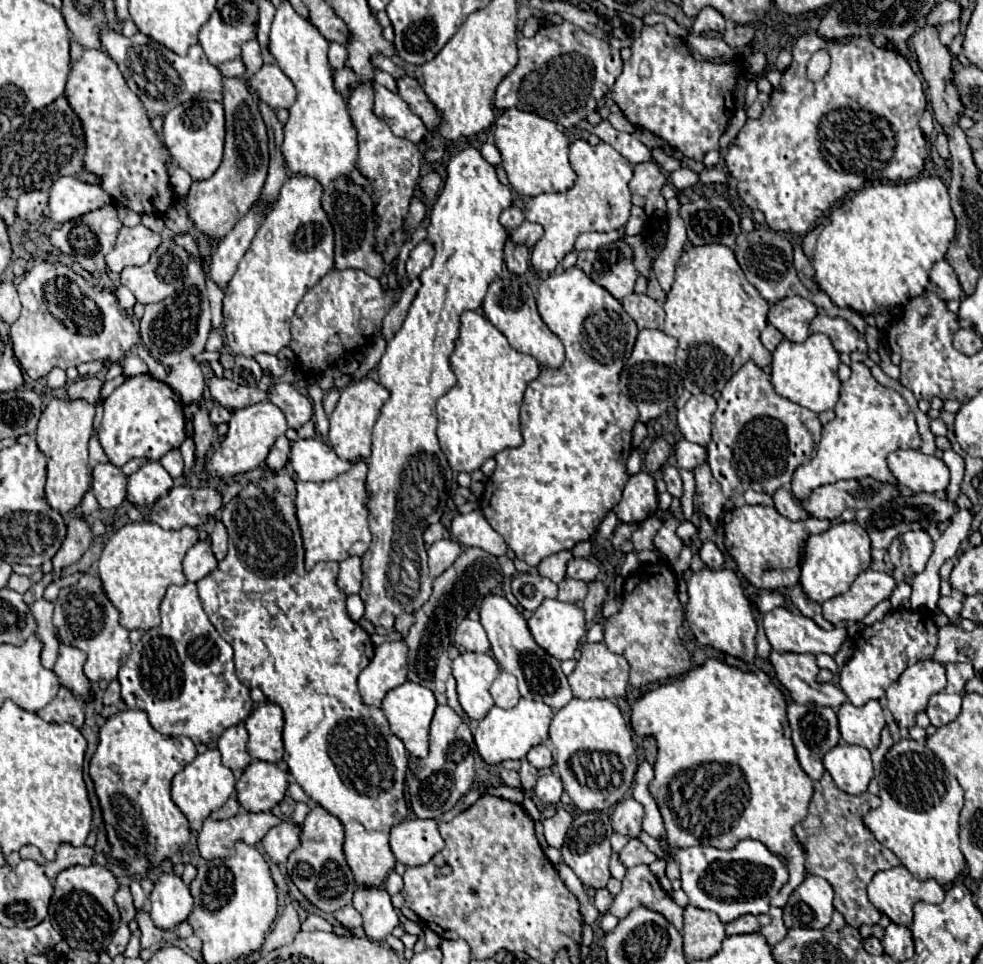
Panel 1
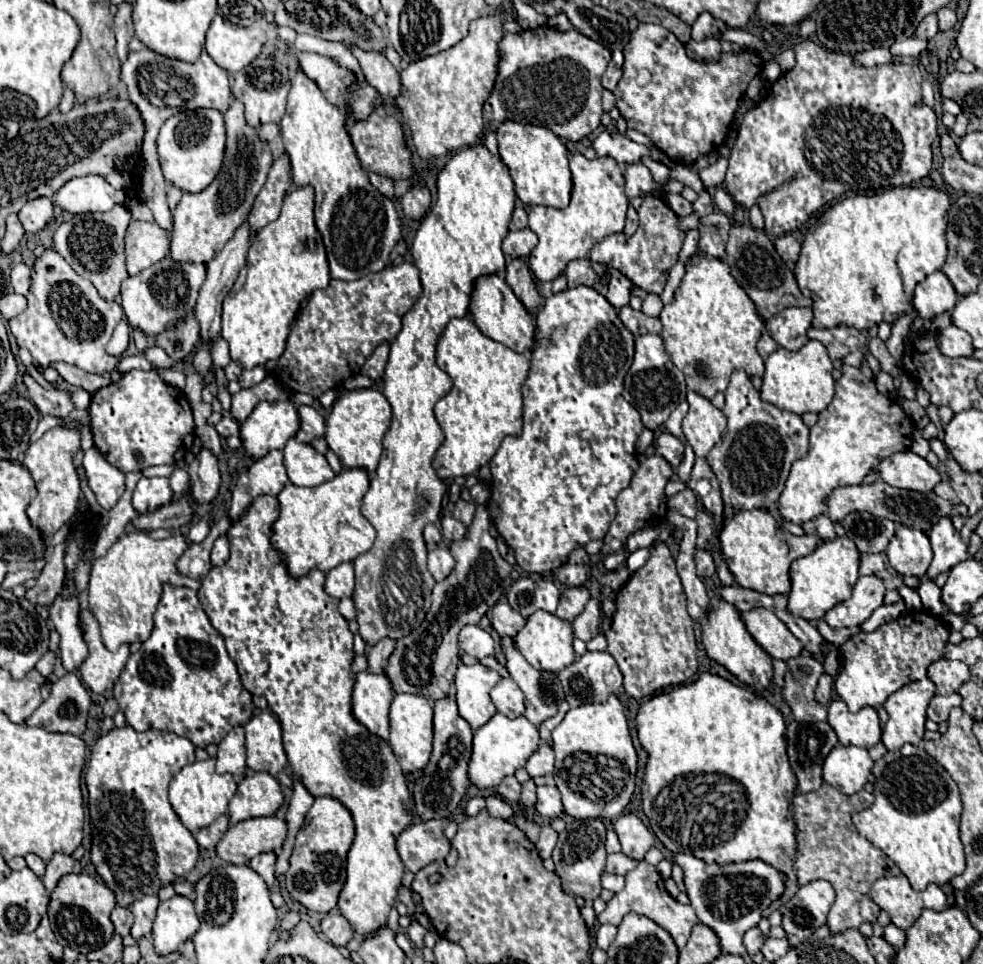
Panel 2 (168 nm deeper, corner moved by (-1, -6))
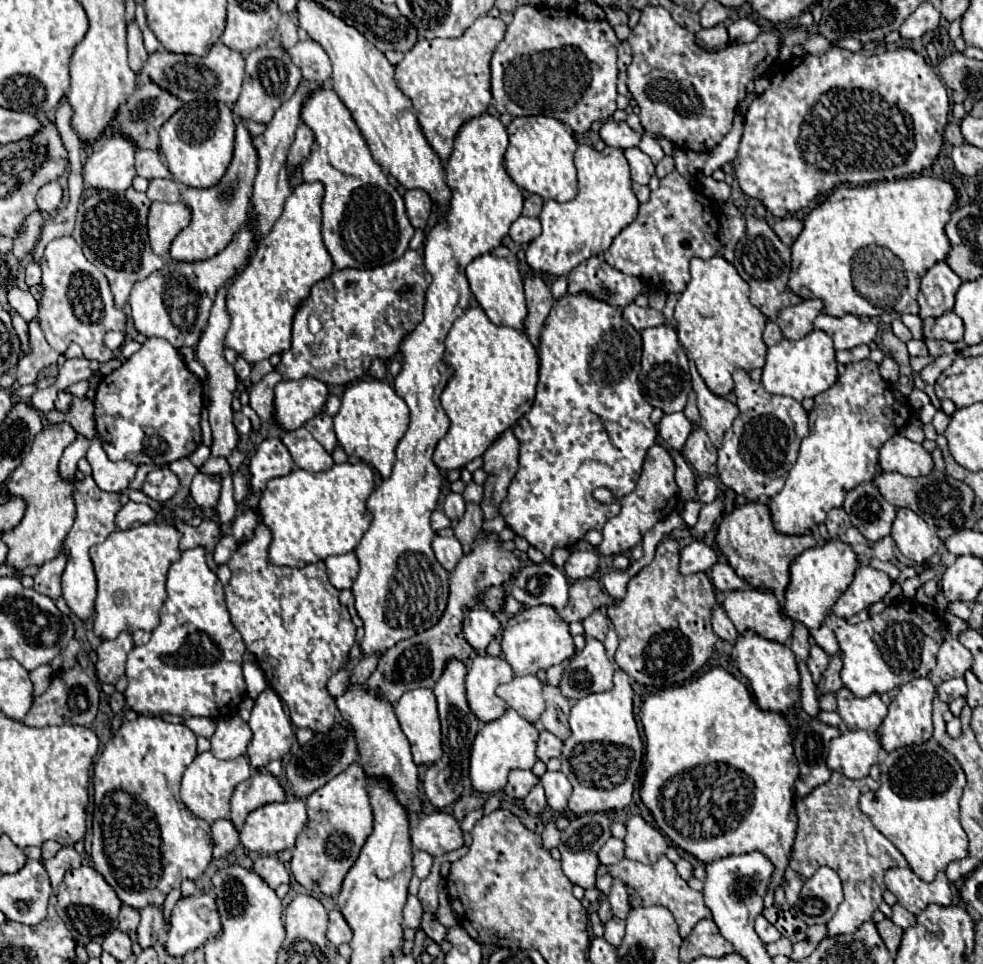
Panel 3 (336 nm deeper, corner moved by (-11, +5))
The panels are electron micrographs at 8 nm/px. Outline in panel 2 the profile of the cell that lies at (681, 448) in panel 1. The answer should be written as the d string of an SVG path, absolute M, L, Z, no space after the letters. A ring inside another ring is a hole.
M665 432L665 434L661 434L661 436L657 438L655 448L657 448L657 452L659 452L673 468L677 468L677 466L681 464L683 454L685 454L685 442L679 440L679 438L675 438L675 436L671 436L669 432Z

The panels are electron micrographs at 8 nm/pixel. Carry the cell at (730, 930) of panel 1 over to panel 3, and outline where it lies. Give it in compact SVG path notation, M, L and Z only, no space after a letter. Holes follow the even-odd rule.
M759 915L759 917L755 919L755 933L759 935L759 939L761 939L763 943L773 943L773 941L777 941L777 939L781 937L781 933L777 931L777 927L771 925L763 915Z

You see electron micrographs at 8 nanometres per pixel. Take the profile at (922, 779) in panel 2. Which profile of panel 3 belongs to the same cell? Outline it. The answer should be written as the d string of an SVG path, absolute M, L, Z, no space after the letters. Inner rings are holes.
M933 737L927 743L901 747L881 761L881 787L877 791L869 791L861 795L861 811L871 819L871 823L903 853L909 867L923 881L935 879L935 869L945 871L945 867L967 855L967 833L959 823L959 799L965 787L965 773L959 767L957 759L947 753Z

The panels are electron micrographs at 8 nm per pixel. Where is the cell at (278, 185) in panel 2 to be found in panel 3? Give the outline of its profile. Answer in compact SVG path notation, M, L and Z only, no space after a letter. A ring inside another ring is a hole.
M301 123L299 129L297 129L297 137L295 137L295 141L293 141L293 145L291 145L291 151L289 151L289 161L287 161L289 171L295 169L295 165L297 165L303 157L309 155L309 149L311 149L313 141L315 141L315 137L313 137L311 129L307 129L307 125Z

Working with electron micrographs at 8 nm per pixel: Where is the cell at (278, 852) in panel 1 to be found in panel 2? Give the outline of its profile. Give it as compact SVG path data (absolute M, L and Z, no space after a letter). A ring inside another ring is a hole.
M263 852L253 860L249 860L249 866L267 882L269 888L273 888L273 882L275 882L275 862L277 862L275 852Z

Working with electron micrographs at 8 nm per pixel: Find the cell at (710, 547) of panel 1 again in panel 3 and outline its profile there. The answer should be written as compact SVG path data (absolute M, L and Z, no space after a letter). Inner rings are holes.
M693 541L681 549L679 573L691 575L691 573L707 571L715 563L717 563L717 553L711 547L707 547L703 541Z

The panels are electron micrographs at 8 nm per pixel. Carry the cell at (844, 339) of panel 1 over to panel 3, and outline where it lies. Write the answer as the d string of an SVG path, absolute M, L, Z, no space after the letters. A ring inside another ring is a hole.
M817 315L815 329L825 331L833 343L835 349L853 349L857 345L867 345L875 339L877 327L869 317L857 317L857 315L845 315L845 317L831 317L831 315Z

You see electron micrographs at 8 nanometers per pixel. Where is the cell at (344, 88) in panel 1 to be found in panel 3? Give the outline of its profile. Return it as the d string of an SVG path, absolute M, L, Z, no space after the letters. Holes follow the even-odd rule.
M305 39L291 47L287 53L291 61L301 69L303 79L313 79L319 83L331 81L331 61L319 43Z

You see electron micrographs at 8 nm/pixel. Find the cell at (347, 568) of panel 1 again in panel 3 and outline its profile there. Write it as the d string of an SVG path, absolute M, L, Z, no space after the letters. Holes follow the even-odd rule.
M355 553L327 557L325 569L327 569L327 577L335 589L349 589L359 573L359 561L357 561Z

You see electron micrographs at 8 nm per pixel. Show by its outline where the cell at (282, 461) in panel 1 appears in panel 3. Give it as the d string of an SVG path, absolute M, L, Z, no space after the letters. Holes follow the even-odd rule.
M273 437L273 439L265 439L257 453L251 459L249 471L251 471L251 497L245 501L247 507L257 507L259 495L265 489L267 481L273 477L283 477L287 473L291 473L293 469L293 459L287 451L287 447L281 443L281 439Z

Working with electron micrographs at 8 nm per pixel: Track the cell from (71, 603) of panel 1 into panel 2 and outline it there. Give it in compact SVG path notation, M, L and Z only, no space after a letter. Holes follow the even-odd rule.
M91 610L79 612L79 624L83 632L83 640L89 648L87 660L79 668L79 676L87 688L95 694L103 694L105 690L113 688L119 674L125 668L129 658L129 644L121 644L117 652L109 652L99 636L99 624Z

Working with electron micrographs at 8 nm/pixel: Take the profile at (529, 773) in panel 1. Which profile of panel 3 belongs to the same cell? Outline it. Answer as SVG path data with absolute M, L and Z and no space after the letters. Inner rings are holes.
M537 783L537 785L531 789L531 793L523 799L523 803L525 803L525 809L527 809L531 815L539 815L539 813L547 807L543 787Z

